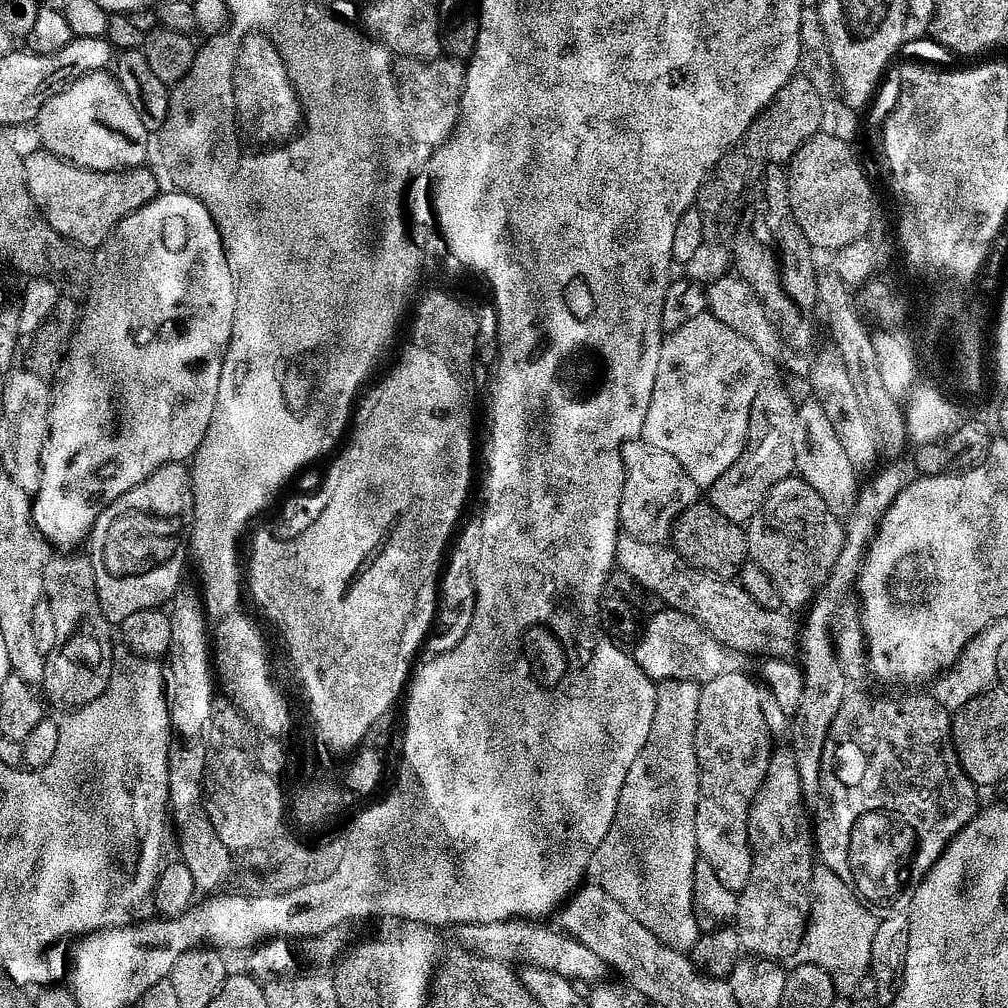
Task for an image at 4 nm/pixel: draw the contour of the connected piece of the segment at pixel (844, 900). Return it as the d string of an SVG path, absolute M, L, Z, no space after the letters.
M822 862L812 870L812 919L808 922L808 932L798 957L801 964L813 964L832 975L837 993L852 994L860 983L867 981L872 966L874 934L878 918Z

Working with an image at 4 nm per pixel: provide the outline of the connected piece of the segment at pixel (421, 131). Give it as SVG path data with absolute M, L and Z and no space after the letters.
M404 58L399 61L394 75L400 89L400 105L404 111L404 127L408 130L408 139L413 145L421 144L427 150L435 149L451 136L456 128L459 116L460 95L464 92L465 65L459 60L439 58L431 62L427 60Z

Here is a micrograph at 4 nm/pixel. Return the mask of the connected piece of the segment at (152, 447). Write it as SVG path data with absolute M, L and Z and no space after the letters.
M175 190L165 191L142 210L126 217L114 229L108 241L95 253L94 271L87 285L88 305L85 308L83 305L84 317L71 333L66 355L58 368L60 377L57 378L56 384L54 380L54 387L51 389L52 401L48 409L46 439L40 458L39 483L32 501L32 522L35 531L43 539L45 536L54 547L76 548L83 540L85 543L91 537L96 519L104 513L108 505L118 502L122 494L130 494L134 486L146 482L146 478L150 478L150 474L154 474L162 466L191 461L196 451L200 449L212 417L212 405L232 326L231 309L234 303L233 293L227 287L207 288L204 280L220 280L227 276L228 263L224 254L224 243L217 233L216 223L210 218L210 212L193 196Z

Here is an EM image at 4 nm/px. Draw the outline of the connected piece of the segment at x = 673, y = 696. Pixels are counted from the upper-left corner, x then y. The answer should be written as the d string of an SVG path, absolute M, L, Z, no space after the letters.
M666 680L657 687L654 724L648 730L648 741L642 754L638 754L638 762L634 762L630 774L626 774L626 786L622 786L618 814L598 853L600 887L646 930L675 950L690 950L702 935L692 913L692 891L698 859L696 803L700 789L700 767L696 757L696 727L700 690L701 685L685 680Z

